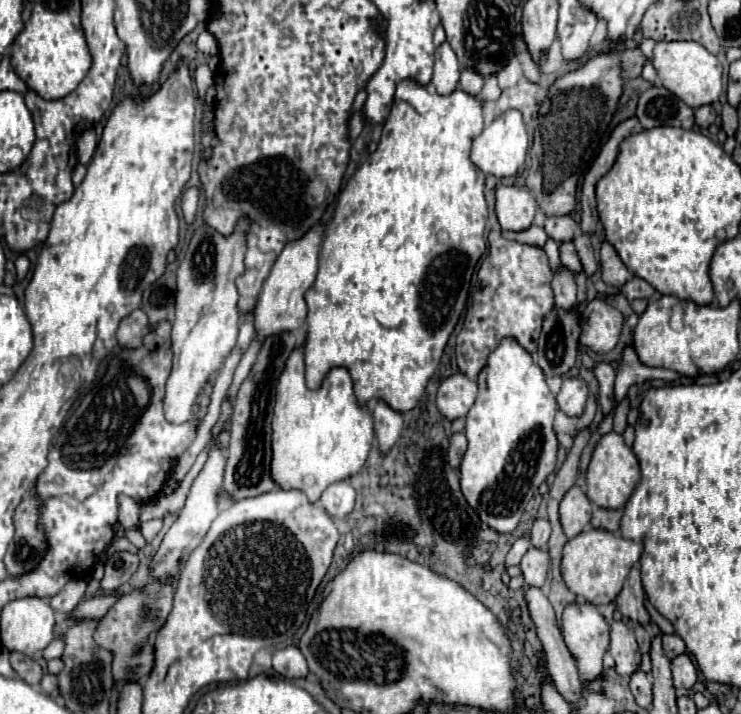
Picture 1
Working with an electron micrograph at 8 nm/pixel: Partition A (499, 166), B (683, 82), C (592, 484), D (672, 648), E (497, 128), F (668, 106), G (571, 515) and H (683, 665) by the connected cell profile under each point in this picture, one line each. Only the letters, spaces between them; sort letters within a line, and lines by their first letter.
A E
B
C
D
F
G
H

